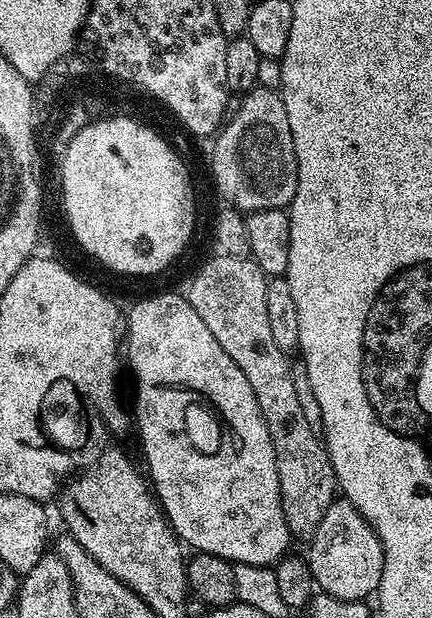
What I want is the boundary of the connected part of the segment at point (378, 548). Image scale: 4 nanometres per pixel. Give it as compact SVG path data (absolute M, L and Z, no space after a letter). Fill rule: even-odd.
M341 496L331 503L308 546L307 561L314 583L324 593L339 596L339 600L360 602L380 587L385 550L377 539L377 533L348 498Z

